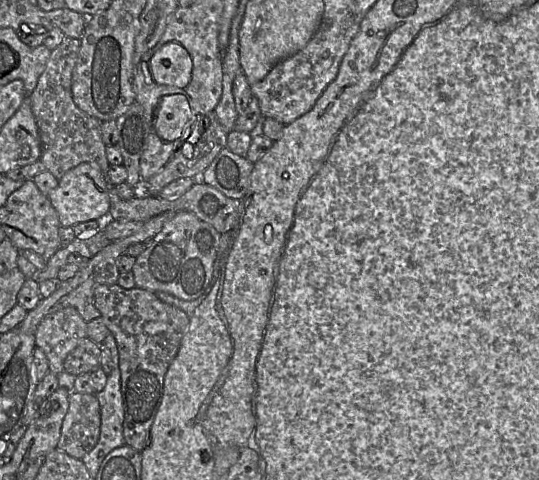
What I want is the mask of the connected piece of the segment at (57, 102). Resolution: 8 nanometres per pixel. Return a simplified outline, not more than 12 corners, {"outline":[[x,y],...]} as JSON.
{"outline":[[81,42],[51,51],[31,101],[40,161],[60,179],[110,164],[104,121],[71,91]]}

